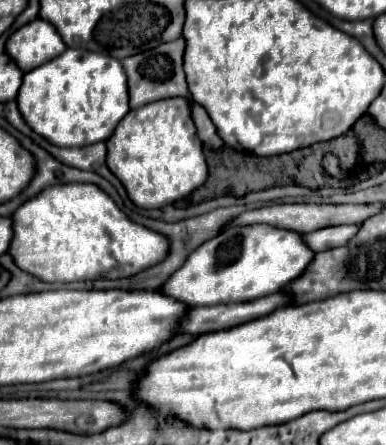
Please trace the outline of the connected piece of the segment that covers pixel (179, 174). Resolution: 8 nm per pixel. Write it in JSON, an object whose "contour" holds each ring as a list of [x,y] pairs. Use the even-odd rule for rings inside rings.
{"contour":[[[165,98],[131,110],[107,140],[107,166],[123,182],[129,198],[139,208],[163,208],[197,190],[207,180],[207,162],[201,150],[195,122],[191,118],[189,98]]]}

